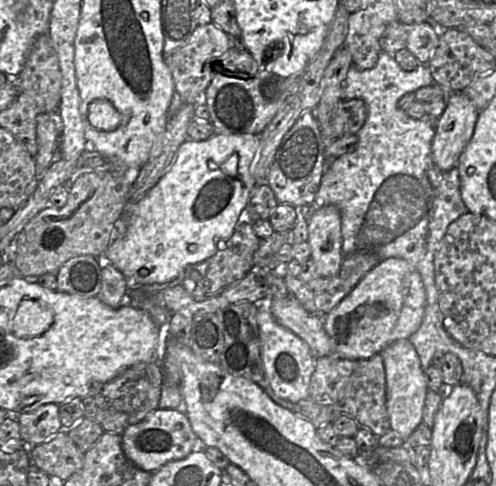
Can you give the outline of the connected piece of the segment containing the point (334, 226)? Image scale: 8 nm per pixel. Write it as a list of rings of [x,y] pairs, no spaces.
[[[325,205],[315,210],[308,223],[310,258],[322,278],[339,273],[342,254],[341,217],[334,205]]]

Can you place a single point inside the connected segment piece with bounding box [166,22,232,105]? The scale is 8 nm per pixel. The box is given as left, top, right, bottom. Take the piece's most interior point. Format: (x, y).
(192, 67)

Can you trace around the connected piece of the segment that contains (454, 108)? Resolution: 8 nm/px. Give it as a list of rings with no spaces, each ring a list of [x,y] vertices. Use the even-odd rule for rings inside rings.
[[[451,92],[447,105],[435,126],[431,143],[434,164],[442,171],[457,166],[460,155],[470,141],[479,110],[463,92]]]

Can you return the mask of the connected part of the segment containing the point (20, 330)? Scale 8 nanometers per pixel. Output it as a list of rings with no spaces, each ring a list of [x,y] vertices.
[[[24,299],[13,319],[13,333],[20,338],[30,338],[46,332],[54,322],[53,310],[43,301]]]

